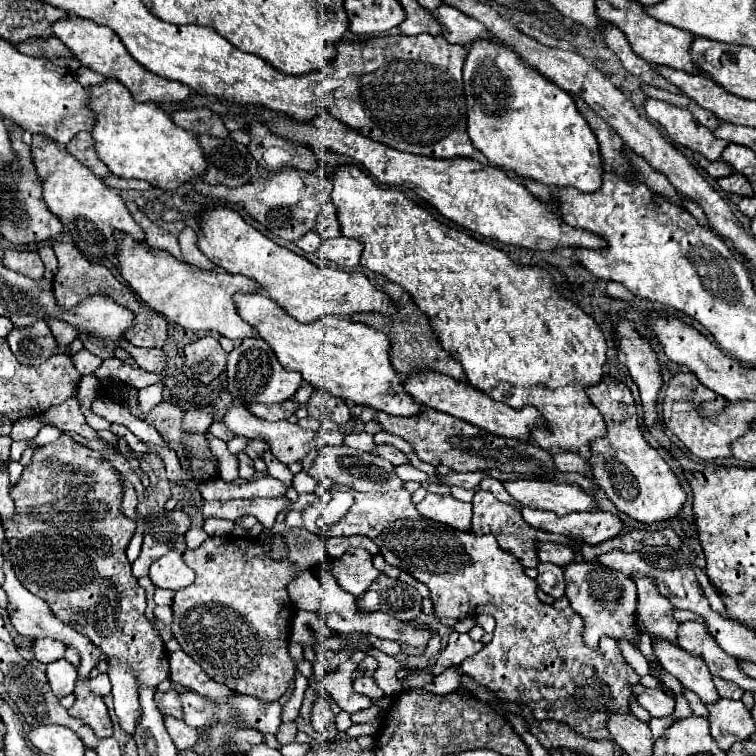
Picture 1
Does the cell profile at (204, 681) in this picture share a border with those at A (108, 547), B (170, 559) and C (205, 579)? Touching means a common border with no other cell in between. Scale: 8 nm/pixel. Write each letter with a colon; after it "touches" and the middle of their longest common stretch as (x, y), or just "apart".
A: touches (168, 665)
B: apart
C: touches (205, 671)

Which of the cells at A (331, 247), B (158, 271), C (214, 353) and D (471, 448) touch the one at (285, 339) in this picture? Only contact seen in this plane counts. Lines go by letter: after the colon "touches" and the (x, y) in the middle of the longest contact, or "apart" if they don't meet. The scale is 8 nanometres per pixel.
A: apart
B: touches (238, 309)
C: apart
D: touches (400, 416)

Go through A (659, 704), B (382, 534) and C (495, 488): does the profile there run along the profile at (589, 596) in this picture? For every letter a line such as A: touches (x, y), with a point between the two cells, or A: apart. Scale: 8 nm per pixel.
A: apart
B: touches (583, 630)
C: apart

